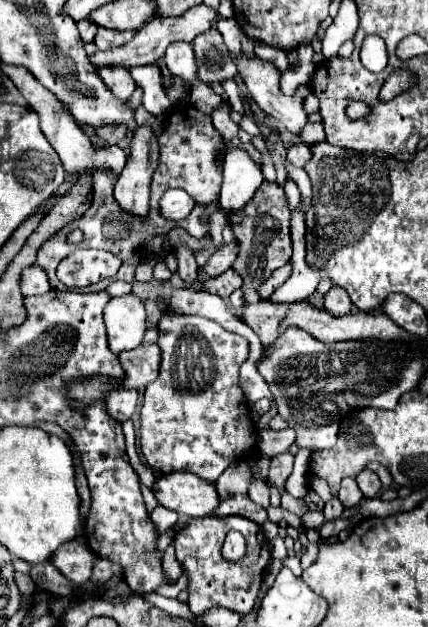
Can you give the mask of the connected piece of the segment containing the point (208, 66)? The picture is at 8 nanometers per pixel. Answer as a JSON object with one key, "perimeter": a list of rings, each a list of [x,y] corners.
{"perimeter":[[[219,30],[205,32],[203,36],[195,38],[195,56],[197,56],[197,70],[203,82],[221,82],[223,78],[237,76],[235,64],[227,58],[227,46]]]}

